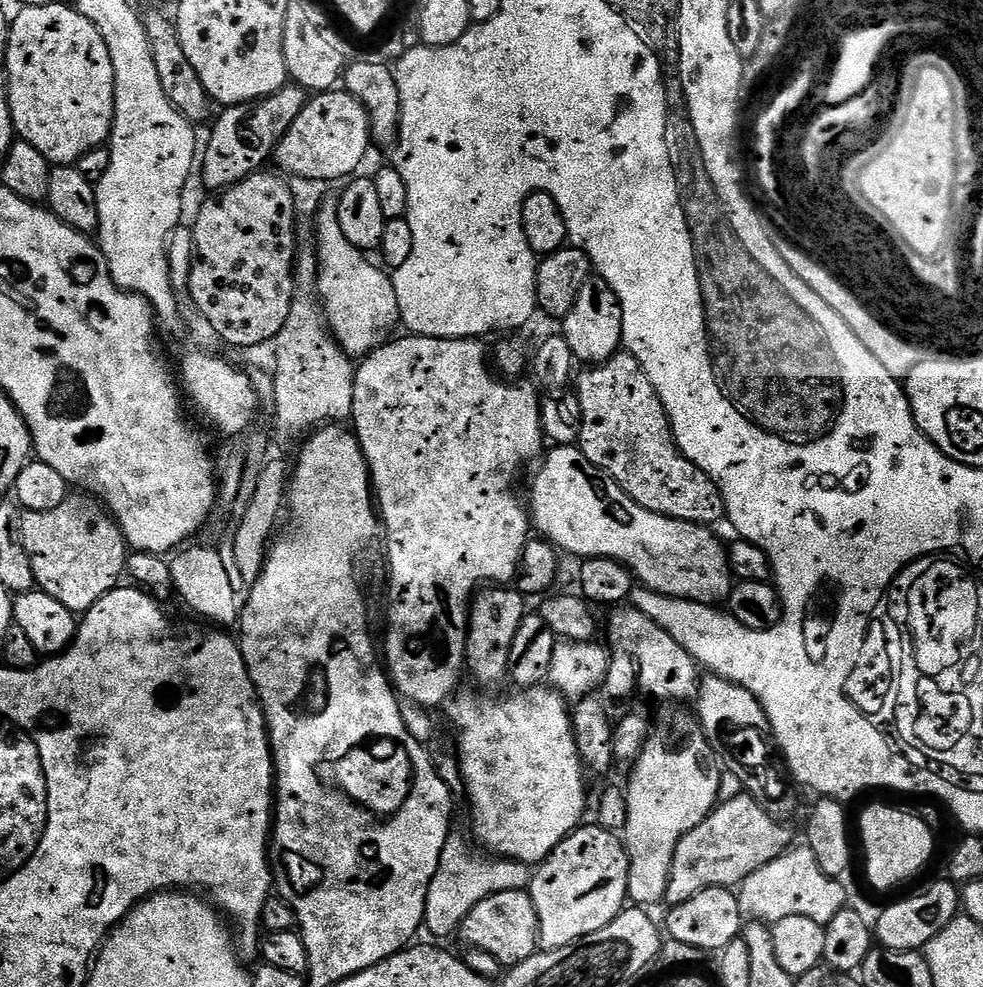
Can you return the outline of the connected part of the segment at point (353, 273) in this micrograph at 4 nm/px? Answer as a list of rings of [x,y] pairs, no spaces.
[[[335,199],[326,201],[316,216],[314,251],[318,261],[318,296],[333,339],[349,357],[363,358],[388,343],[392,327],[400,324],[398,294],[393,277],[383,267],[375,268],[361,249],[346,242],[336,205]]]

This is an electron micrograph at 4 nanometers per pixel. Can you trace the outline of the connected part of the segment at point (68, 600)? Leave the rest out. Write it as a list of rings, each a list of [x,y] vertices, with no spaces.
[[[69,494],[62,502],[62,506],[54,506],[54,510],[24,512],[22,546],[26,546],[26,554],[30,554],[30,566],[34,566],[36,588],[50,594],[50,598],[58,598],[62,606],[77,614],[91,610],[94,602],[98,602],[107,592],[111,592],[121,583],[120,575],[122,577],[125,575],[130,555],[124,535],[108,509],[88,494]]]

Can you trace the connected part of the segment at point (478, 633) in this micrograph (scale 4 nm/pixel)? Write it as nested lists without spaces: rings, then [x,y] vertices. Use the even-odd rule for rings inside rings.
[[[488,586],[477,591],[468,610],[468,641],[466,642],[467,671],[480,684],[500,684],[508,676],[510,646],[518,626],[522,626],[526,609],[525,597],[512,586]]]

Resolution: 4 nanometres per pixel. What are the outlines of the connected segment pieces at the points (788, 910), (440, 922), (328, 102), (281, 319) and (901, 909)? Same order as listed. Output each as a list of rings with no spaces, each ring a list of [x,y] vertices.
[[[806,844],[797,846],[748,875],[739,885],[739,906],[745,915],[766,924],[776,923],[783,918],[808,917],[827,926],[835,914],[847,907],[849,900],[844,882],[824,874],[814,852]]]
[[[449,835],[442,850],[442,858],[438,862],[438,870],[426,894],[423,927],[429,928],[436,936],[455,933],[470,914],[470,910],[474,910],[474,906],[478,906],[478,902],[482,902],[487,896],[499,892],[519,892],[527,889],[530,884],[529,865],[503,858],[489,858],[479,851],[472,852],[473,845],[468,845],[462,837],[456,835]]]
[[[322,92],[313,95],[305,103],[298,118],[294,118],[290,130],[276,147],[274,160],[275,163],[280,163],[279,171],[289,177],[297,176],[300,180],[343,181],[351,177],[351,172],[363,162],[371,140],[370,118],[349,92]]]
[[[261,170],[252,173],[244,180],[239,180],[232,188],[223,189],[213,200],[208,200],[200,208],[196,216],[196,224],[191,225],[193,232],[193,246],[195,248],[195,260],[192,261],[192,273],[189,276],[187,295],[192,296],[192,304],[200,311],[200,316],[229,344],[232,348],[256,348],[259,344],[275,341],[276,336],[286,326],[286,318],[290,318],[292,302],[296,299],[298,291],[296,287],[296,257],[298,255],[298,243],[296,244],[296,196],[289,181],[283,175],[275,171]]]
[[[951,879],[936,880],[921,892],[892,904],[877,920],[874,920],[874,936],[879,947],[903,952],[927,949],[929,942],[962,912],[962,892]]]

